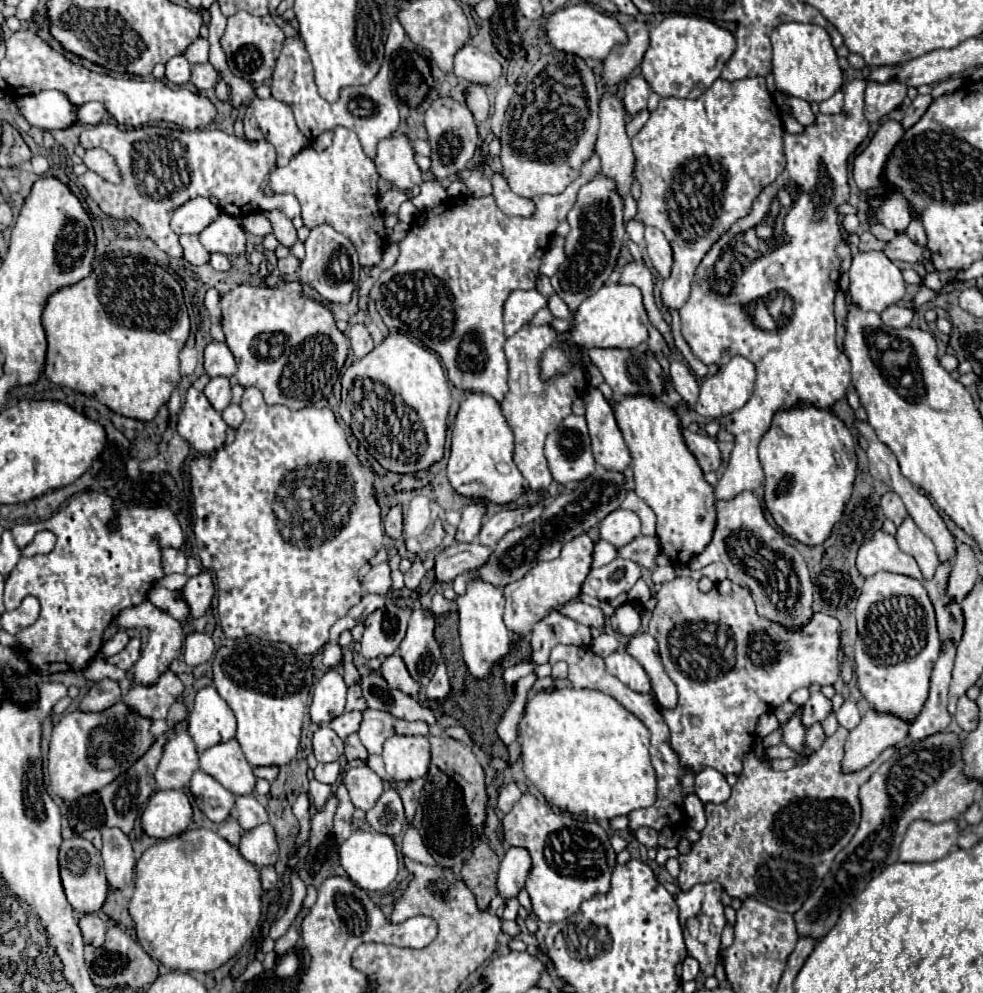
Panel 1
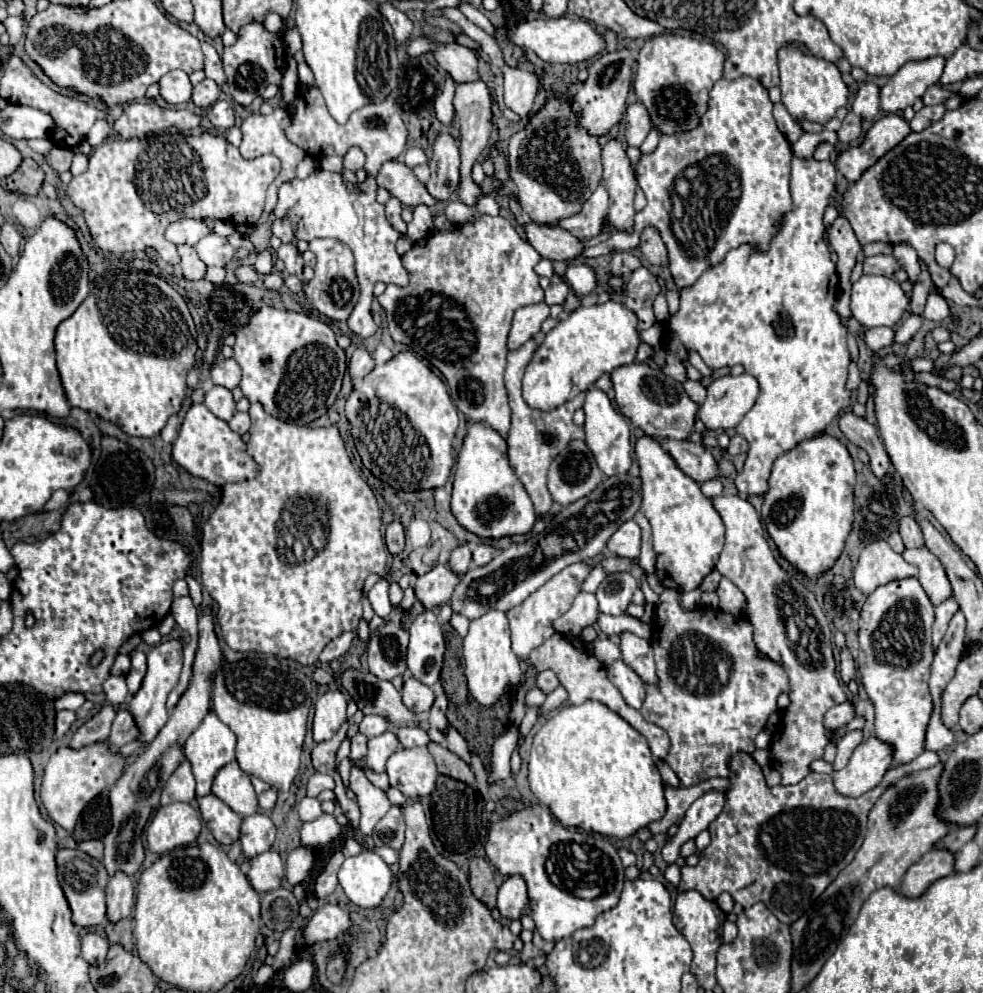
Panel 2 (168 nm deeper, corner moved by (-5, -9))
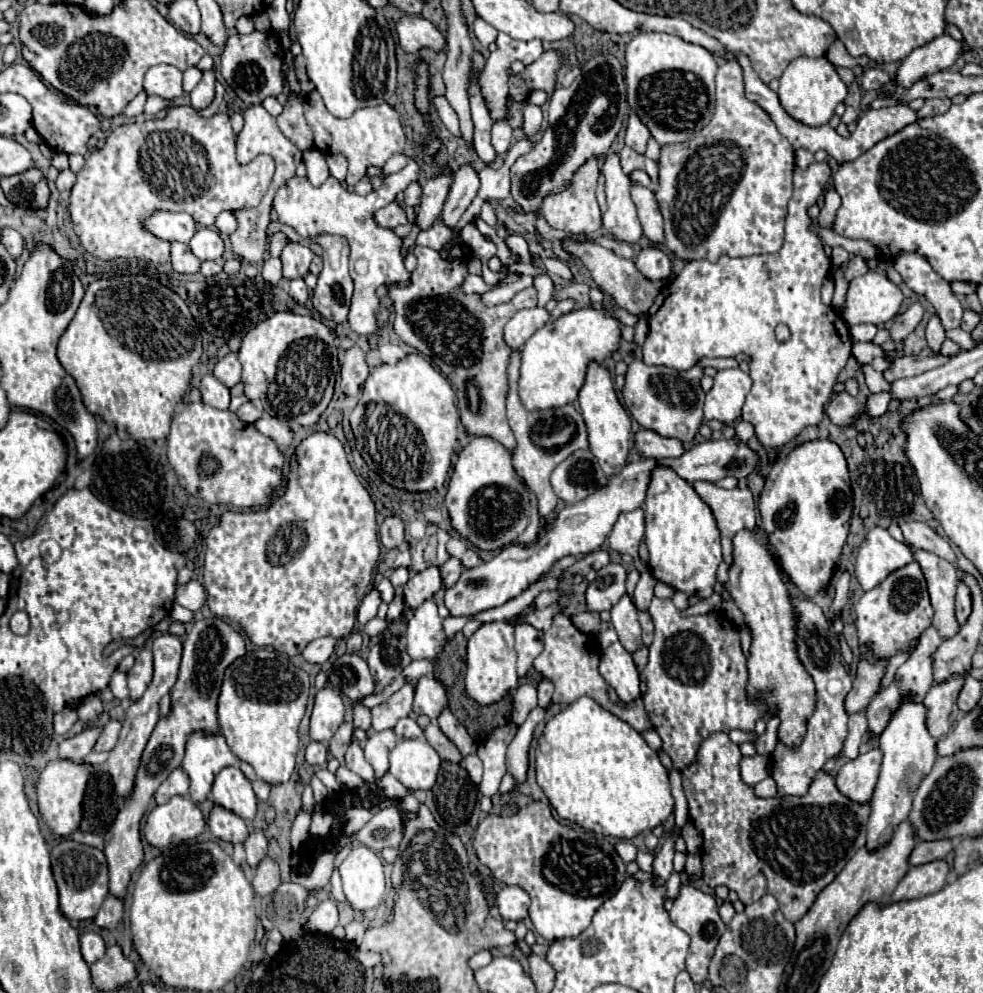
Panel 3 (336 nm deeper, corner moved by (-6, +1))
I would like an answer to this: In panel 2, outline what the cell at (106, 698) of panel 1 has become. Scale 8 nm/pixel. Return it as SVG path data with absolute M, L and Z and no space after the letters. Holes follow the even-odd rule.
M106 704L94 718L90 718L84 726L80 726L76 730L76 734L74 734L72 742L70 742L70 748L78 750L78 748L84 748L86 744L106 742L114 716L116 716L116 710L110 704Z

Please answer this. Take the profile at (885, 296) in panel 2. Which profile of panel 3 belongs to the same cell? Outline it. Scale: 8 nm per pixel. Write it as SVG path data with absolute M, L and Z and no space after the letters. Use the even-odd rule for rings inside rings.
M869 270L867 274L853 278L847 290L845 312L841 318L849 324L871 322L877 326L889 324L903 304L903 294L885 272Z

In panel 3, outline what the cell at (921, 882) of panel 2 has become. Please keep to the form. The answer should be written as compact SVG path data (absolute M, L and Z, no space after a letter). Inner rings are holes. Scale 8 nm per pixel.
M933 860L921 866L911 866L909 872L899 880L891 900L903 900L903 898L921 898L927 894L935 894L935 890L941 890L947 882L949 864L945 860Z

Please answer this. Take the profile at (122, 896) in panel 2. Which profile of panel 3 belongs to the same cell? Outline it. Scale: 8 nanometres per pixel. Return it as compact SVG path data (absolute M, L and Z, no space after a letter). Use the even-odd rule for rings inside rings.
M107 894L99 914L95 916L95 924L101 928L107 928L107 930L113 930L119 924L119 920L123 918L123 910L125 910L123 900L113 894Z

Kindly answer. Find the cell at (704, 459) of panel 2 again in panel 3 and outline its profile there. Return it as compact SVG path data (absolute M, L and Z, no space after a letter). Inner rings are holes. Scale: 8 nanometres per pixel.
M641 430L633 436L635 448L639 454L647 458L679 458L687 452L681 440L677 438L663 438L653 430Z

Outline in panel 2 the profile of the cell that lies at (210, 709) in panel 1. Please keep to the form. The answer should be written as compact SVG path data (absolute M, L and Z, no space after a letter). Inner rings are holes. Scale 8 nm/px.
M210 712L204 722L190 734L184 744L186 760L192 764L192 774L196 778L196 796L208 796L216 772L234 762L234 732Z

